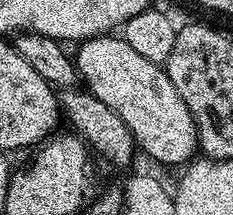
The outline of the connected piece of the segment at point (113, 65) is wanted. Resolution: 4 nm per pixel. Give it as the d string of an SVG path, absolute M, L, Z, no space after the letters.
M105 35L103 37L90 37L87 41L79 42L77 53L74 53L74 64L79 80L86 86L87 92L92 93L98 99L102 99L102 103L106 103L106 107L110 107L110 111L114 111L114 115L118 115L122 119L122 123L126 123L126 127L130 127L132 138L136 140L139 152L145 153L148 157L153 157L160 165L180 165L184 167L189 164L197 156L198 146L196 144L196 124L190 115L190 107L186 107L186 103L182 103L182 95L178 95L174 83L170 83L167 72L161 66L150 63L150 59L145 59L144 56L138 55L138 51L134 51L134 47L130 47L130 43L124 41L120 35Z

